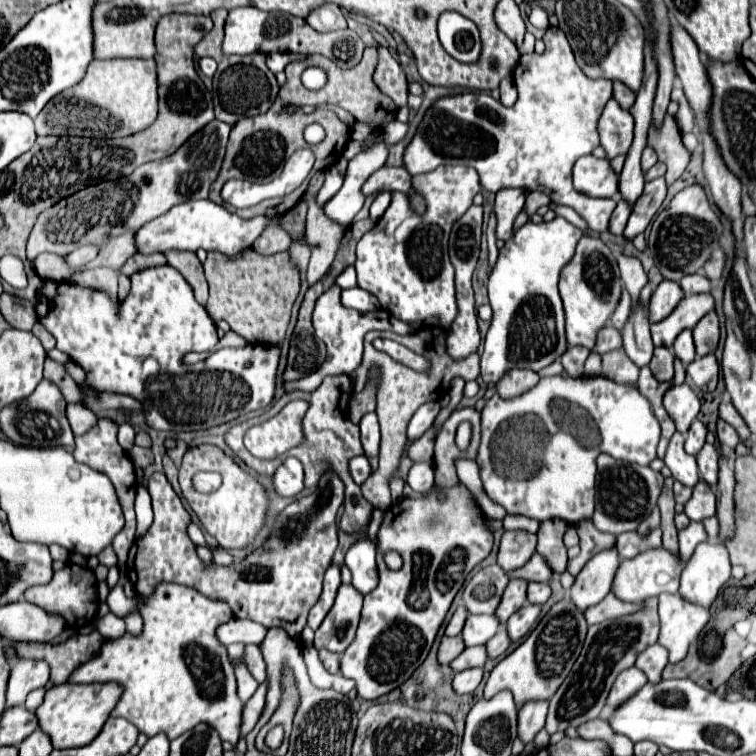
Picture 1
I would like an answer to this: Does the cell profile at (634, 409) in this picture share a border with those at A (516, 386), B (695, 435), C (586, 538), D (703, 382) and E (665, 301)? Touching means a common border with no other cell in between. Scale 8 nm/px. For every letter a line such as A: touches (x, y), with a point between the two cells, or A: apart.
A: touches (518, 394)
B: apart
C: touches (582, 520)
D: apart
E: apart

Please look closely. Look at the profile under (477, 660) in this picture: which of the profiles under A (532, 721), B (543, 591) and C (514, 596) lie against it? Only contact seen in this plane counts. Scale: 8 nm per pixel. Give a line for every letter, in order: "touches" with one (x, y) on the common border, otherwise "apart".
A: apart
B: apart
C: apart

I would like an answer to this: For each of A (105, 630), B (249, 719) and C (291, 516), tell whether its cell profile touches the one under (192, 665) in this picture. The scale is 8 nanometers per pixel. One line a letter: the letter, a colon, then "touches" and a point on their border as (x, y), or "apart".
A: touches (116, 638)
B: touches (240, 720)
C: touches (195, 588)

